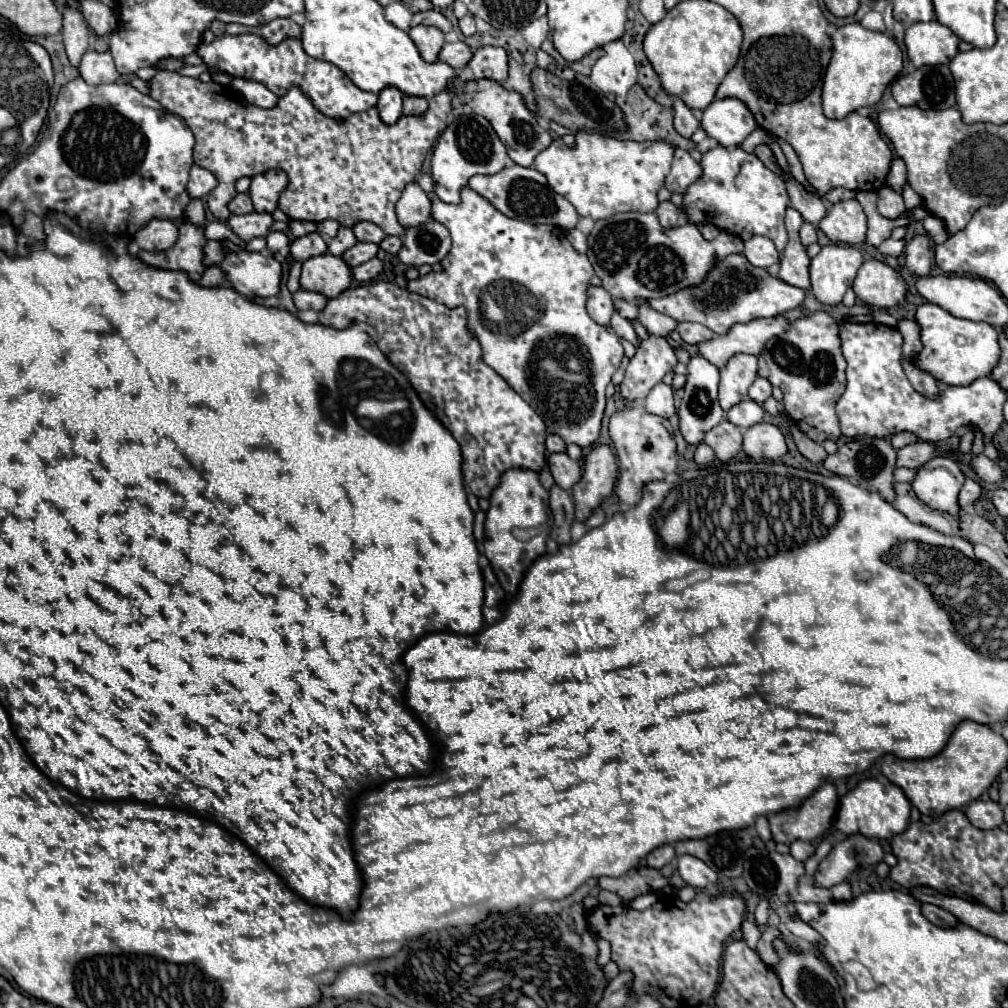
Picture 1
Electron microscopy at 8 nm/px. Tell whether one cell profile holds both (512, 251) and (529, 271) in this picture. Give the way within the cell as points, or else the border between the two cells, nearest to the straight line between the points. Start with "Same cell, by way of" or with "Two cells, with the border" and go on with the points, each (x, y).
Same cell, by way of (532, 270)

